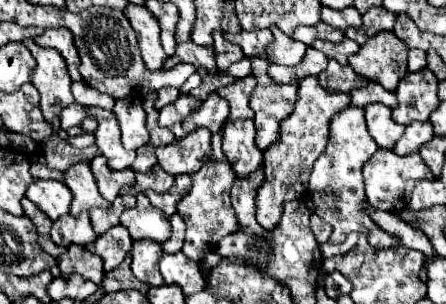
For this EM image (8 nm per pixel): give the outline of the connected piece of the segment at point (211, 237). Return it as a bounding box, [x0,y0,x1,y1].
[178,130,238,262]

